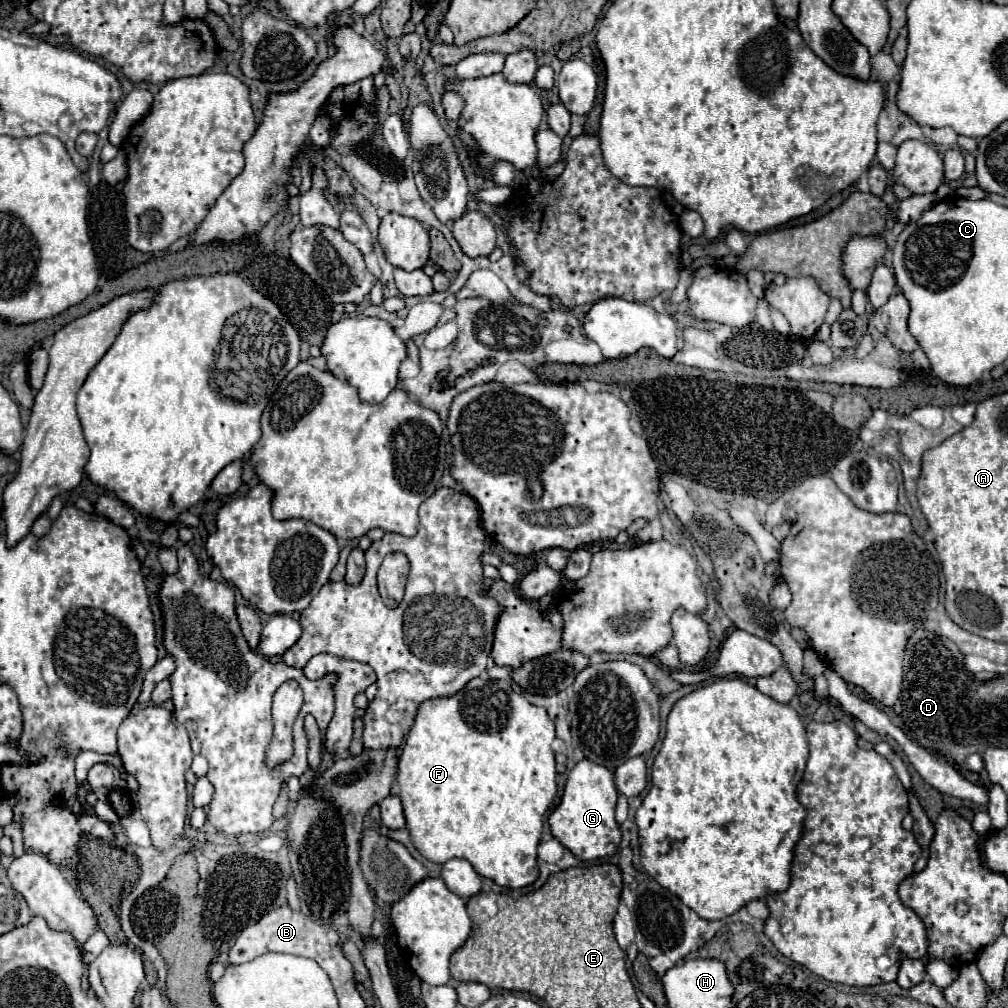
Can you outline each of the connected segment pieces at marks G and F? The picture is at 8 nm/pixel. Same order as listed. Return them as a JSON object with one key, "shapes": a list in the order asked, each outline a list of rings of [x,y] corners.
{"shapes":[[[[582,759],[570,771],[566,789],[562,793],[562,801],[548,819],[550,831],[580,861],[594,861],[612,855],[616,853],[620,843],[620,829],[614,819],[616,801],[618,801],[618,789],[614,773],[588,759]]],[[[486,673],[472,679],[462,691],[458,691],[452,697],[438,697],[438,699],[428,699],[424,703],[418,705],[414,723],[410,727],[410,733],[406,737],[406,747],[402,749],[402,755],[398,759],[398,797],[402,801],[404,807],[404,817],[406,817],[406,825],[412,837],[414,847],[420,851],[422,857],[426,857],[428,861],[434,863],[446,863],[448,859],[460,857],[472,863],[472,867],[476,869],[478,875],[492,879],[494,883],[502,885],[502,887],[510,887],[510,889],[520,889],[526,885],[532,885],[540,871],[538,871],[538,843],[542,837],[542,827],[544,827],[544,815],[550,809],[550,805],[556,799],[558,793],[558,785],[556,785],[556,761],[554,761],[554,751],[552,751],[552,741],[556,739],[556,731],[554,731],[554,721],[548,717],[544,707],[532,705],[526,697],[522,697],[520,693],[516,693],[512,687],[508,687],[506,681],[494,681],[490,679]]]]}

